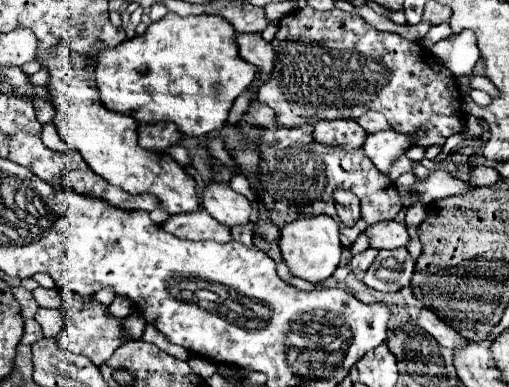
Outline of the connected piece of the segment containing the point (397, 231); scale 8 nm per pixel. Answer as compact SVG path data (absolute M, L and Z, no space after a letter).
M395 220L373 224L371 228L367 228L367 234L371 238L371 246L379 248L379 250L381 248L393 250L399 246L409 246L409 242L411 242L411 236L407 234L405 224L395 222Z

